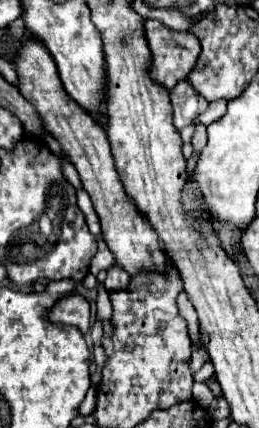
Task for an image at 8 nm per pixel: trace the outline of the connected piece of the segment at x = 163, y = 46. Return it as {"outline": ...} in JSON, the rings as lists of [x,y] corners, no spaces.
{"outline":[[[145,22],[145,38],[151,50],[149,76],[159,86],[171,90],[195,66],[199,56],[199,40],[191,32],[175,32],[163,24]]]}

